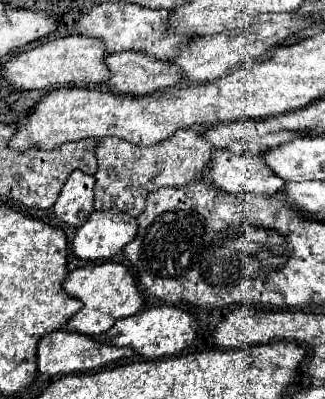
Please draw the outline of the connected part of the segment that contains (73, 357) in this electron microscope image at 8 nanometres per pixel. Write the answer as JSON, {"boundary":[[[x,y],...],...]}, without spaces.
{"boundary":[[[57,330],[39,340],[37,346],[37,364],[39,364],[39,374],[45,376],[57,376],[57,374],[83,374],[83,372],[93,372],[103,368],[109,362],[121,360],[121,358],[131,358],[133,350],[129,348],[117,348],[105,342],[99,342],[95,336],[87,334],[77,334],[69,330]]]}

